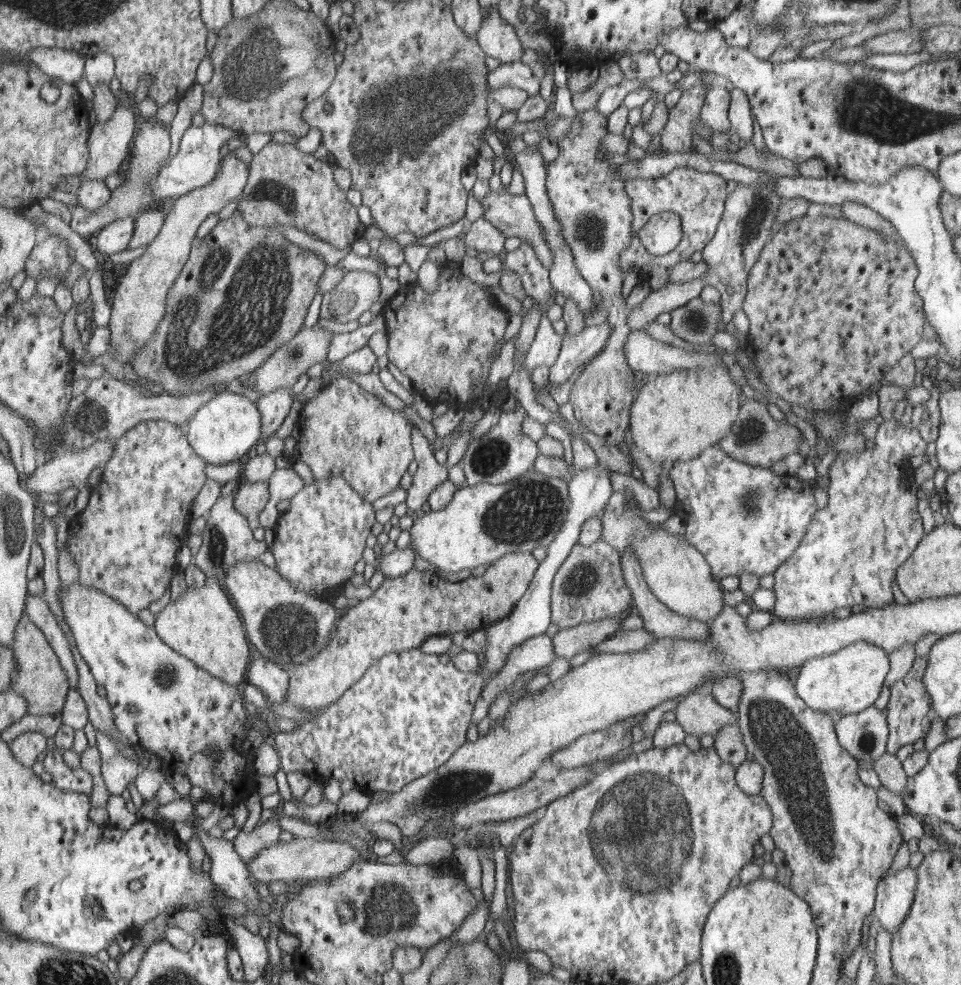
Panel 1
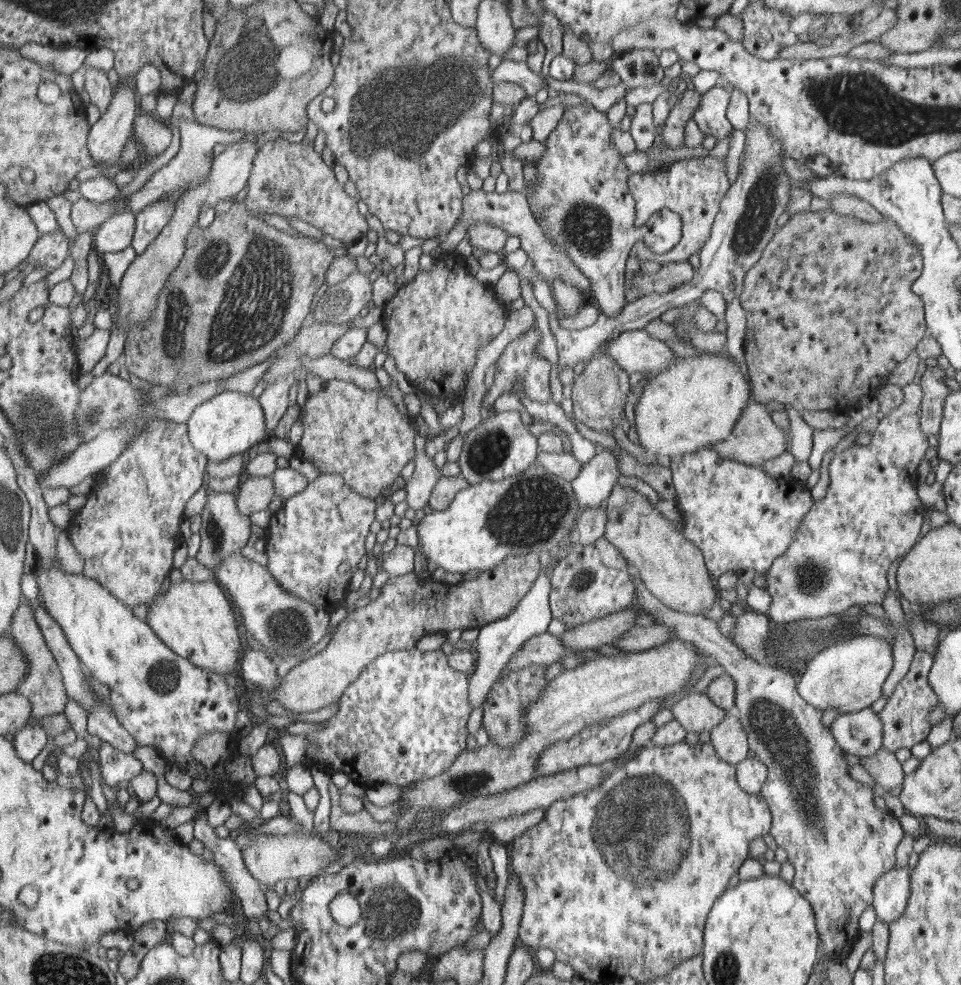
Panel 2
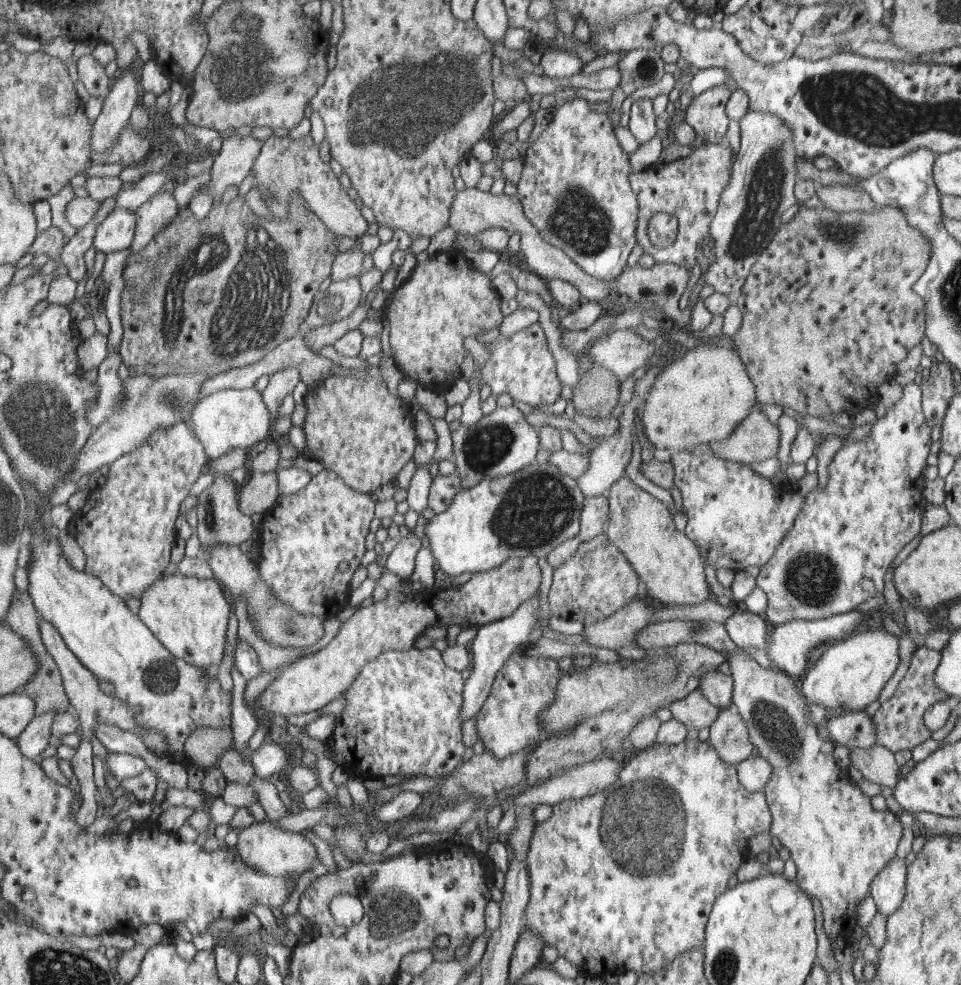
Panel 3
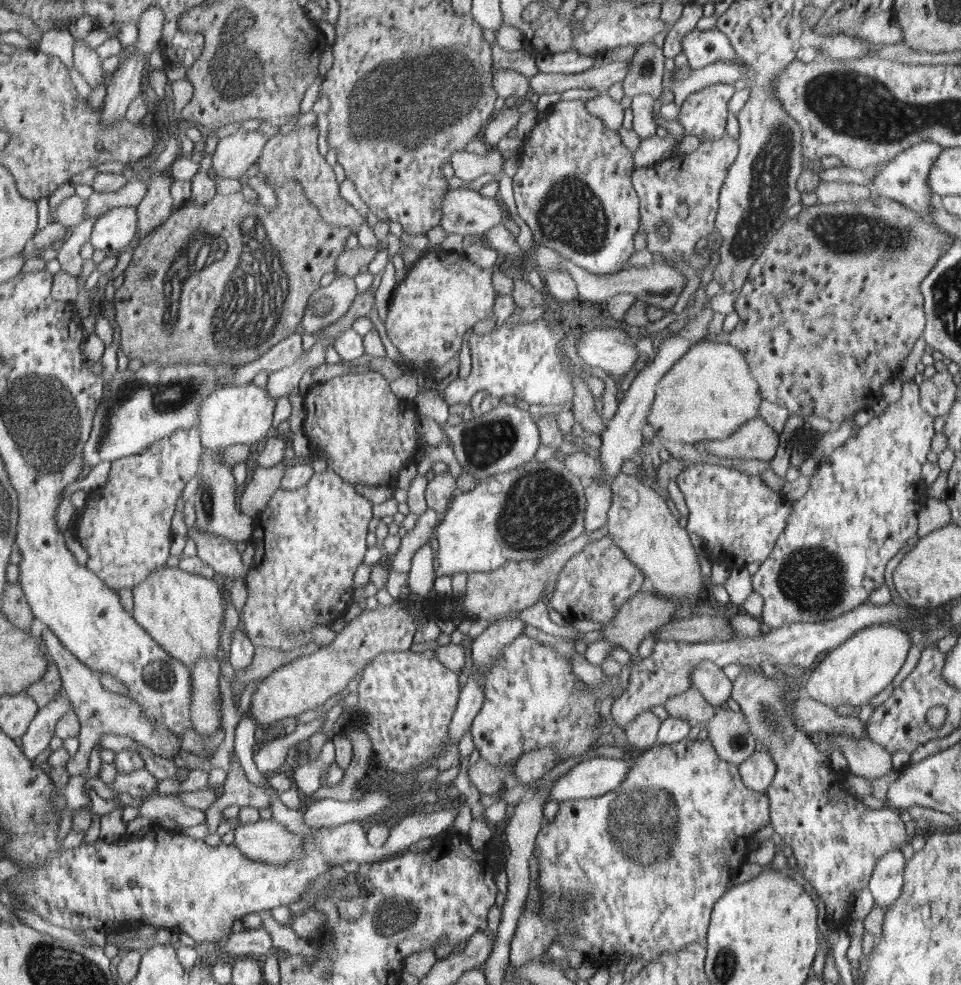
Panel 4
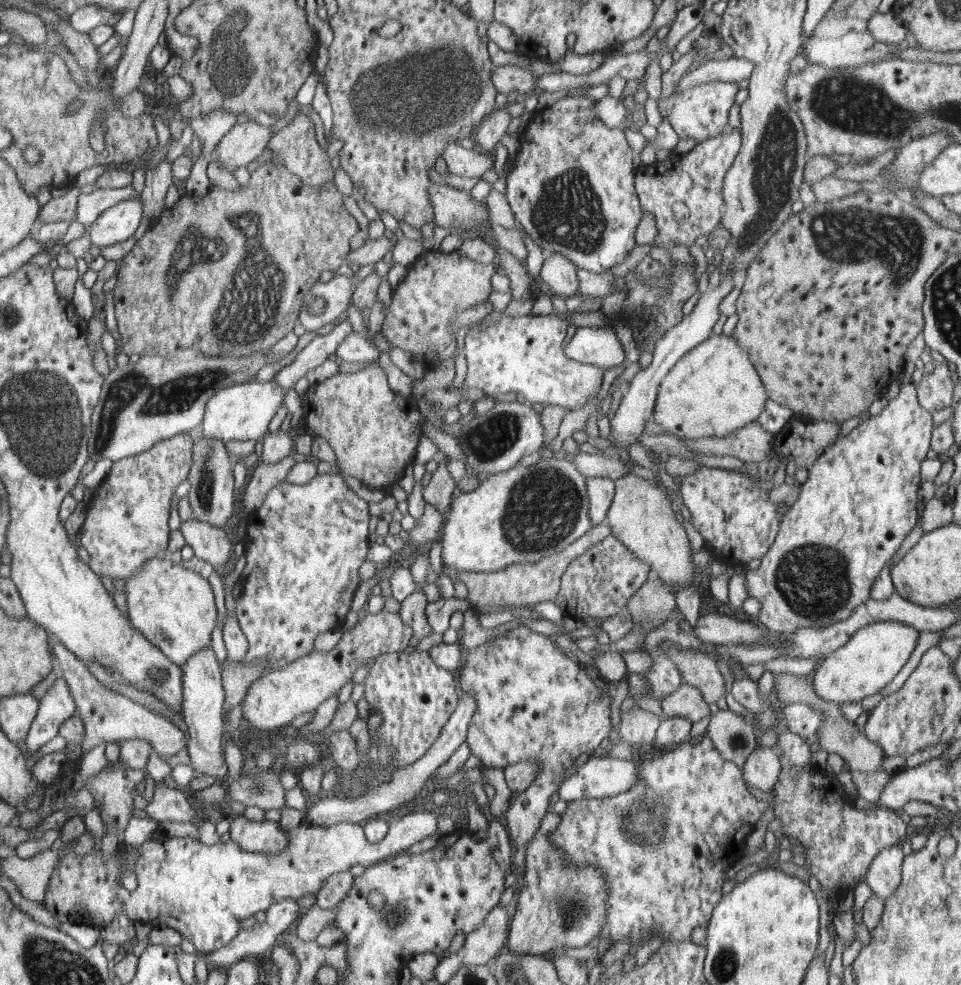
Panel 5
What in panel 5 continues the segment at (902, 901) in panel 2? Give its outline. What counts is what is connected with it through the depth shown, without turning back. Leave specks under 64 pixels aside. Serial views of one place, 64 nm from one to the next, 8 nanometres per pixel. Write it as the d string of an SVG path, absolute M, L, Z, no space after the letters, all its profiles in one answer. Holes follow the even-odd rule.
M901 846L888 847L870 863L866 880L878 898L888 898L900 886L904 854Z

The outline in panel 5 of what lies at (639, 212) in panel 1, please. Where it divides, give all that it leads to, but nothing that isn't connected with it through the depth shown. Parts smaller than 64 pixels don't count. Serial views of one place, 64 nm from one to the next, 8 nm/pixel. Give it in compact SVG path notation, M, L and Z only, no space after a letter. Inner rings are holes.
M727 129L725 134L712 137L703 145L697 144L687 154L673 154L663 163L656 162L652 165L640 163L640 176L635 180L637 191L642 201L643 211L654 214L658 235L652 242L654 247L673 249L677 245L691 248L696 239L709 236L720 224L720 210L723 201L722 184L725 183L727 172L734 166L736 156L743 148L743 132Z

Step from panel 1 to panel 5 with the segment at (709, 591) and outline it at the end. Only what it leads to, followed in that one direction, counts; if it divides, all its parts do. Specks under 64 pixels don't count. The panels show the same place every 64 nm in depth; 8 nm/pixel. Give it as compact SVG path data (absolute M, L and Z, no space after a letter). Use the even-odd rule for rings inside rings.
M622 475L615 480L615 495L607 513L611 534L619 537L639 560L650 564L652 572L675 590L690 586L697 576L692 564L693 552L686 538L686 530L676 520L676 514L666 500L664 489L652 481L636 475Z

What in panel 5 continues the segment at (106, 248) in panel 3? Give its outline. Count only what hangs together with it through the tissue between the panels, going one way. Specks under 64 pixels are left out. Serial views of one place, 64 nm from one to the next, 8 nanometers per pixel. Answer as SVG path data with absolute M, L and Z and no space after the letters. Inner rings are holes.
M140 198L119 202L88 226L89 240L100 249L128 240L138 230L143 212Z

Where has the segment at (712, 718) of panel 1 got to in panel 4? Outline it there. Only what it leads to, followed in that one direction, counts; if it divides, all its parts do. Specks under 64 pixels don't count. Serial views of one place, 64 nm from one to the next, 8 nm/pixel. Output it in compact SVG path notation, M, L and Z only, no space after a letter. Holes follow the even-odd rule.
M694 686L667 700L664 707L670 717L687 721L690 727L706 725L715 714L714 706Z

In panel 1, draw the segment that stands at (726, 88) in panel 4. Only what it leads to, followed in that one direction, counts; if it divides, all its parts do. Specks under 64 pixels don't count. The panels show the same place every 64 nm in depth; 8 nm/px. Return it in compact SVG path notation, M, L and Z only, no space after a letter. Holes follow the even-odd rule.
M710 87L701 111L701 121L711 126L713 134L730 130L731 122L728 118L730 101L731 92L726 88Z

